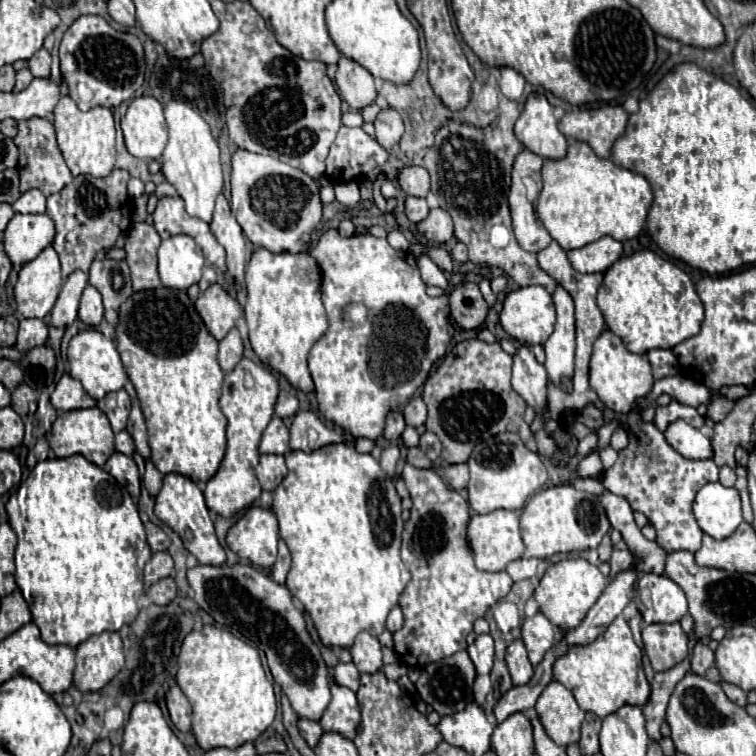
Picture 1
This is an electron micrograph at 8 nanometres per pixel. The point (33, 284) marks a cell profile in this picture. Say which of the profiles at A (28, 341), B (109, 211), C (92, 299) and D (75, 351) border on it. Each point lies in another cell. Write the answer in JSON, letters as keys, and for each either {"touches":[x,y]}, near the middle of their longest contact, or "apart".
{"A":{"touches":[32,317]},"B":{"touches":[59,261]},"C":"apart","D":"apart"}

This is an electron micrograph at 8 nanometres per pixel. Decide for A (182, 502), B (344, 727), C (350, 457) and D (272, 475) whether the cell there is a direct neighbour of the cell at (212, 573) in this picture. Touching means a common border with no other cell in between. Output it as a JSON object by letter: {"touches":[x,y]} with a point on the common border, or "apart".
{"A":{"touches":[210,564]},"B":{"touches":[329,701]},"C":{"touches":[289,591]},"D":"apart"}

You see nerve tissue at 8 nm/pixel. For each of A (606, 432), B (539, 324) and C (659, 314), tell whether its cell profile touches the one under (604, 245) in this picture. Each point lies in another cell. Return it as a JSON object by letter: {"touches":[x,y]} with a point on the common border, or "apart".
{"A":"apart","B":"apart","C":{"touches":[612,264]}}

